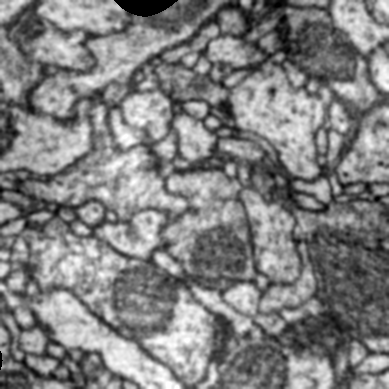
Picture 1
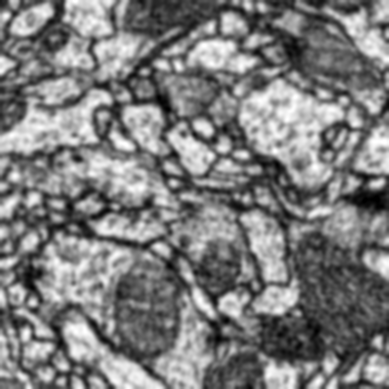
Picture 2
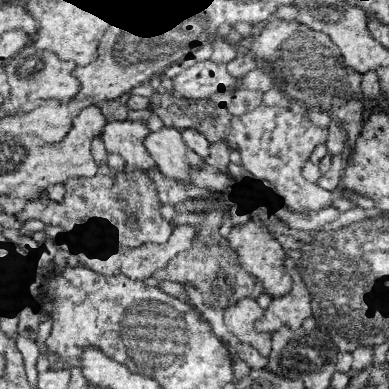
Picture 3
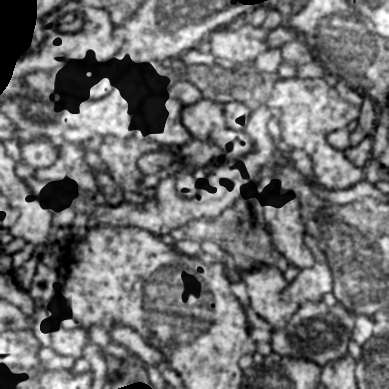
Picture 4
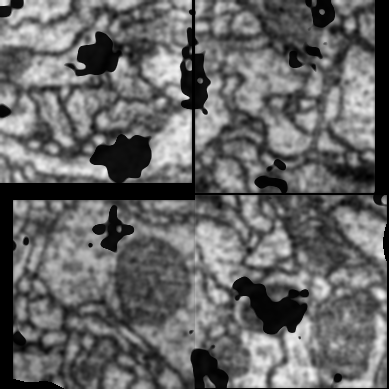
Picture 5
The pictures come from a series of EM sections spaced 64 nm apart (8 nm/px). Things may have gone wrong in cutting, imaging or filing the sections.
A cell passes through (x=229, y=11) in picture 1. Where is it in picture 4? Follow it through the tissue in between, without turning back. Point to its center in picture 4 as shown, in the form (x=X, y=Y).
(x=274, y=17)

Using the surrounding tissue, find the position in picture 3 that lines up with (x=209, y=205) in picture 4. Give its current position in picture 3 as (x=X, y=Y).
(x=179, y=243)

